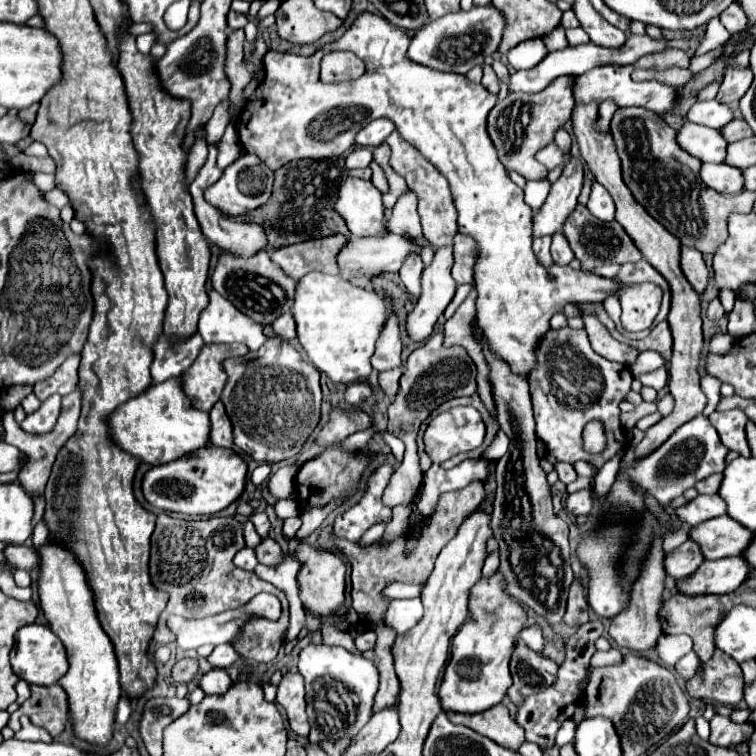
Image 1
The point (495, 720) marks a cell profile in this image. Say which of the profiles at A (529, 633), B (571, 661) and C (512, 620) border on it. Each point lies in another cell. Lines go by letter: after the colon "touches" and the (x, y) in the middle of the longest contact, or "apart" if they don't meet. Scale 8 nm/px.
A: apart
B: touches (520, 727)
C: touches (472, 713)

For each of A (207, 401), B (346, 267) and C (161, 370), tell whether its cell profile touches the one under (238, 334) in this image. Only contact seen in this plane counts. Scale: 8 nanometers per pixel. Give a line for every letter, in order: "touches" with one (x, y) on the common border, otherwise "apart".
A: touches (229, 344)
B: apart
C: touches (200, 338)

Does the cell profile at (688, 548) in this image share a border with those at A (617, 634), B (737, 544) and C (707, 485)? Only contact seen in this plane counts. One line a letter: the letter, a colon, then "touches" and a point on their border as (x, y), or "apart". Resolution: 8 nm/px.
A: touches (663, 564)
B: touches (699, 546)
C: apart

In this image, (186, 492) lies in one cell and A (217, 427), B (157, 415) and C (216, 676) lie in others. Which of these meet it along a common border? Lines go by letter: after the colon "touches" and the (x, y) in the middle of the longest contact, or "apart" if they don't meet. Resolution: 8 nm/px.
A: touches (220, 446)
B: touches (181, 457)
C: apart

